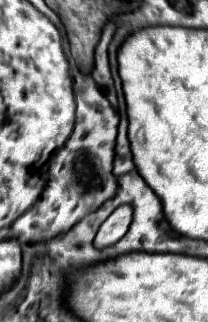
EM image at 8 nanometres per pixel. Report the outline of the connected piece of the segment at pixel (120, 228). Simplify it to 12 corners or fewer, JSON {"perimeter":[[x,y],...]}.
{"perimeter":[[131,206],[119,208],[101,224],[93,246],[103,250],[129,230]]}

